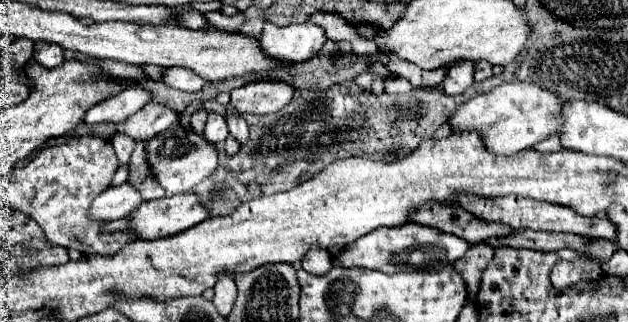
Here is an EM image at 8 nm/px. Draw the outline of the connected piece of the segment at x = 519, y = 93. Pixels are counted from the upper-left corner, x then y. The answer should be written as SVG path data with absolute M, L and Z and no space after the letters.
M515 81L475 95L451 115L449 123L455 127L455 131L479 129L491 153L511 155L555 135L559 127L563 127L563 103L567 103L567 99L555 91L547 91L535 83Z

